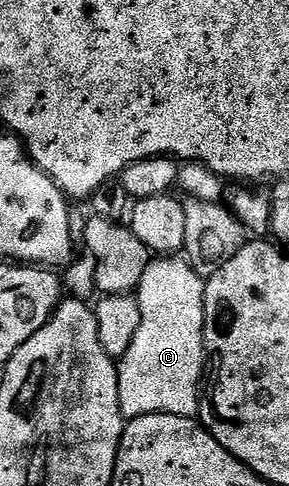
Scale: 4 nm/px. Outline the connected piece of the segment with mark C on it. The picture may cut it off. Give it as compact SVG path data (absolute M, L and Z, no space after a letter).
M155 257L145 269L145 277L137 288L141 329L137 329L133 345L129 345L117 363L119 404L124 420L142 415L200 414L199 382L205 379L204 286L204 276L183 257Z

